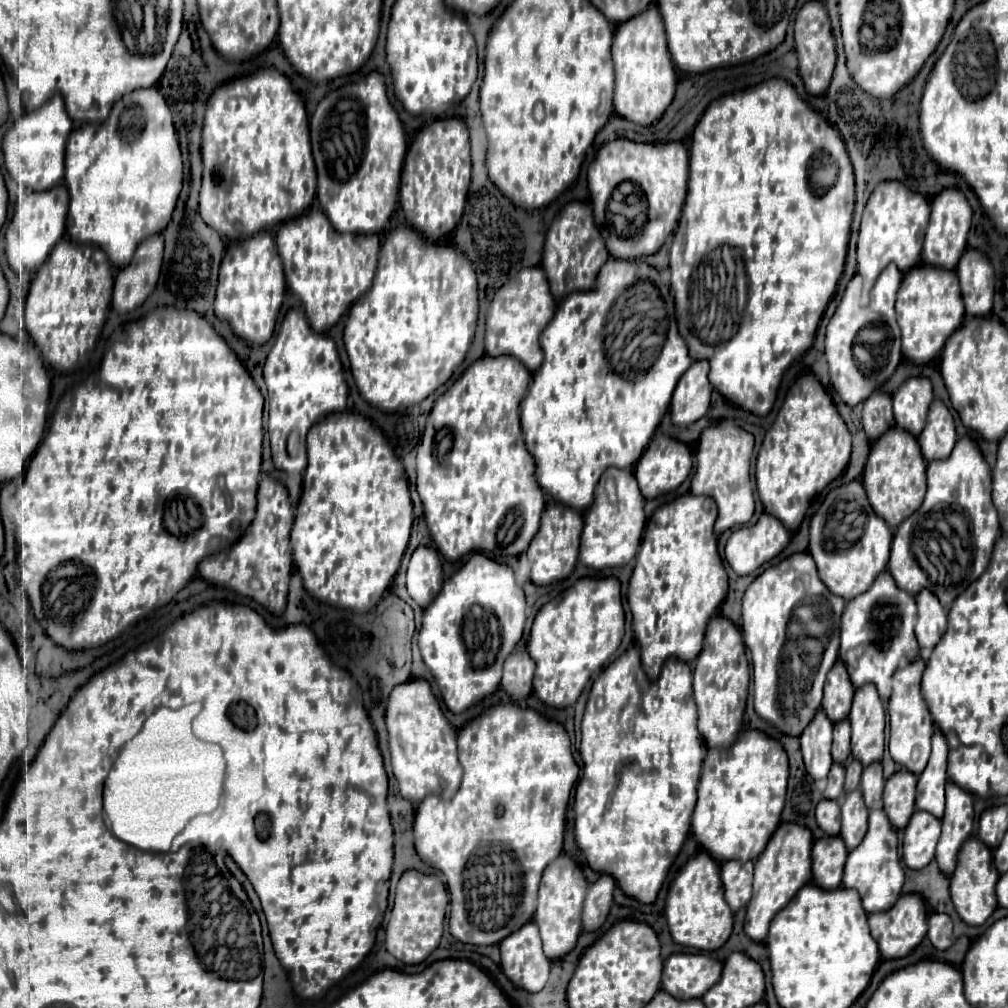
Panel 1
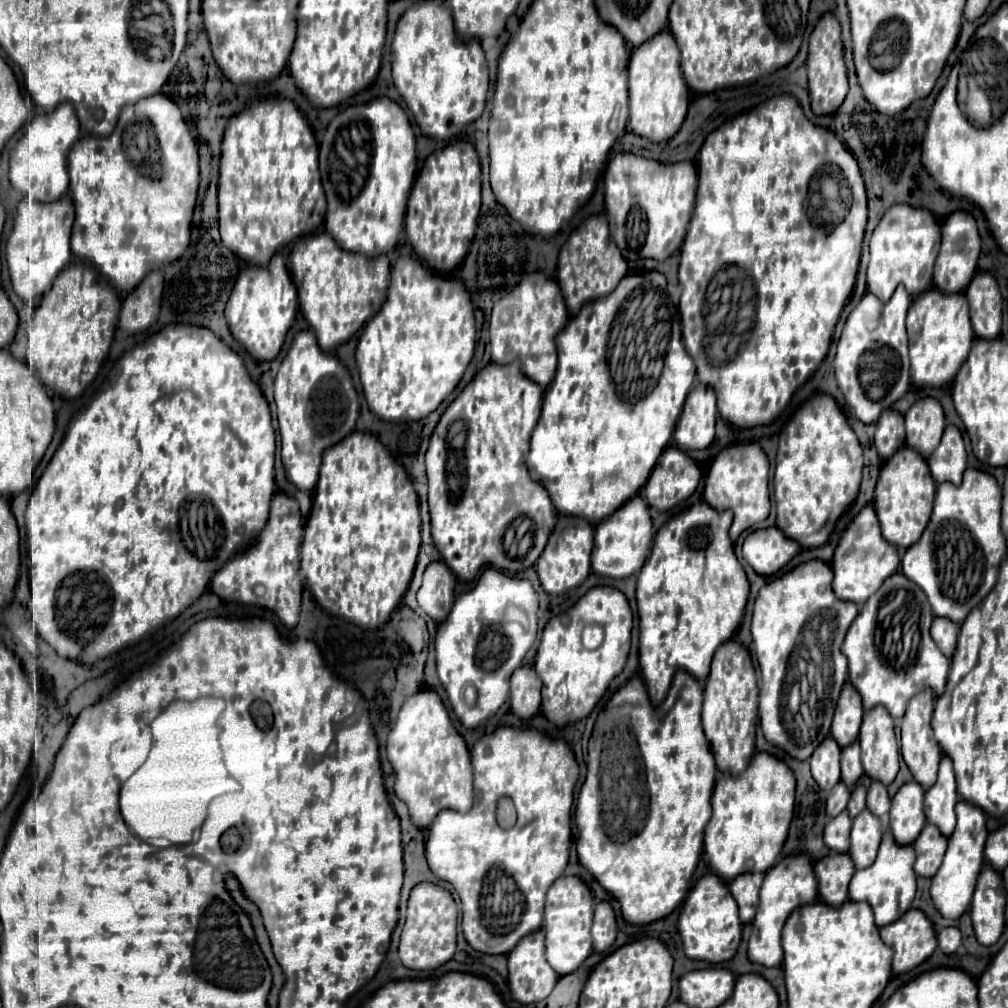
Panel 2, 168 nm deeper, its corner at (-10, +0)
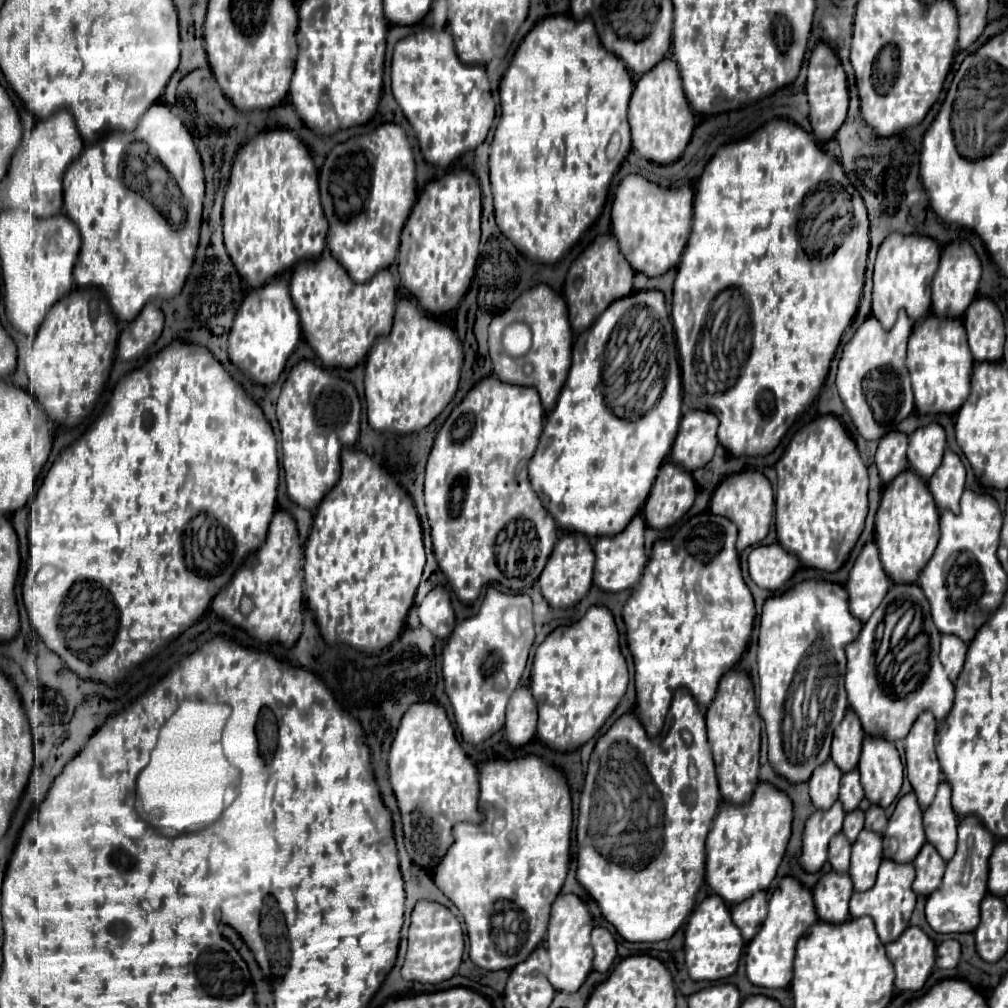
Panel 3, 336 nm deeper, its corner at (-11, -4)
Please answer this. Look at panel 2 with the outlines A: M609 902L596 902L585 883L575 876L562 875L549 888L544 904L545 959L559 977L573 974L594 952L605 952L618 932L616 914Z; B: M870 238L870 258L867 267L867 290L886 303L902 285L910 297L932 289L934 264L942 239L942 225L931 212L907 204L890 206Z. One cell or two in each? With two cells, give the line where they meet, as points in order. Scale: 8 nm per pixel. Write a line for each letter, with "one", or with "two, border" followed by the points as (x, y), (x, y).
A: two, border (597, 902), (593, 907), (591, 925), (592, 947), (594, 951)
B: one

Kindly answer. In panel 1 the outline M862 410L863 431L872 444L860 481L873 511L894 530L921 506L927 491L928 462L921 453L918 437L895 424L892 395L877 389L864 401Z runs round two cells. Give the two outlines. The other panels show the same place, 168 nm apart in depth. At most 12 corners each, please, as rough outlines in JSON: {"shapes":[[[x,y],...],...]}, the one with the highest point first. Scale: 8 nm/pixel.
{"shapes":[[[877,389],[863,403],[872,442],[896,426],[892,395]],[[897,425],[872,442],[860,481],[892,530],[921,506],[927,466]]]}

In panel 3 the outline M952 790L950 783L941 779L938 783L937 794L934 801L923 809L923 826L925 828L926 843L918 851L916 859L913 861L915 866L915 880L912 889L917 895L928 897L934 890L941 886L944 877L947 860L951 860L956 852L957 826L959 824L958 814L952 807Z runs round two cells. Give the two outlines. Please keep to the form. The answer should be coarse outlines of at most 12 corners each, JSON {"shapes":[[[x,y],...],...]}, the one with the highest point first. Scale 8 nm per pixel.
{"shapes":[[[938,783],[934,801],[923,809],[927,841],[944,861],[956,852],[950,783]],[[926,841],[913,861],[912,889],[928,897],[941,886],[947,861]]]}

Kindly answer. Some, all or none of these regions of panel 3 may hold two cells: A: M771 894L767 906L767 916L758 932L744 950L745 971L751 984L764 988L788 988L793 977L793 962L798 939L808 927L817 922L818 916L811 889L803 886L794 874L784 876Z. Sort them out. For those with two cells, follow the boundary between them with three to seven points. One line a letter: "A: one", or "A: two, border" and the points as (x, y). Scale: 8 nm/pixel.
A: one

